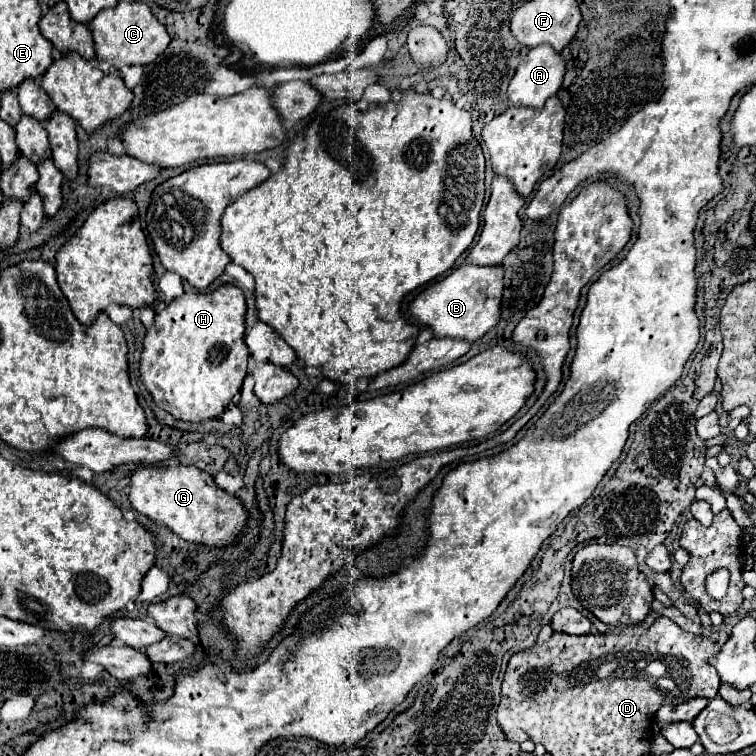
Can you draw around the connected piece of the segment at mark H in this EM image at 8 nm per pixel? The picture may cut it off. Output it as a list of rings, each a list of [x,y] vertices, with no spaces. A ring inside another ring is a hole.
[[[223,284],[211,294],[203,294],[203,292],[183,294],[173,302],[169,302],[165,310],[155,314],[155,322],[153,326],[147,328],[143,338],[139,372],[143,384],[147,386],[159,408],[167,410],[175,418],[189,422],[219,418],[219,414],[229,406],[231,398],[239,392],[243,378],[247,376],[249,354],[233,354],[247,348],[247,344],[241,338],[241,316],[243,316],[243,332],[245,332],[245,310],[247,308],[245,308],[243,290],[235,284]]]

